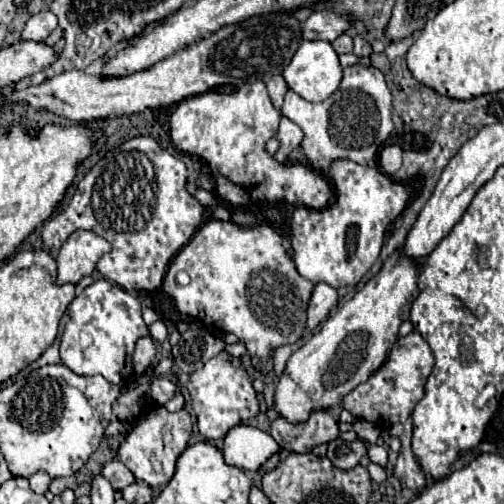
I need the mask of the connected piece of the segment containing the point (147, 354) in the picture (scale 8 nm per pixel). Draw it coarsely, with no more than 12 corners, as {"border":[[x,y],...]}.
{"border":[[152,337],[136,343],[134,371],[142,375],[156,357]]}

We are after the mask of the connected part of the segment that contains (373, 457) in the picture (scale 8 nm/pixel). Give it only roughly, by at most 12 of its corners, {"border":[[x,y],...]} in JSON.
{"border":[[370,445],[372,463],[386,467],[388,451],[382,445]]}

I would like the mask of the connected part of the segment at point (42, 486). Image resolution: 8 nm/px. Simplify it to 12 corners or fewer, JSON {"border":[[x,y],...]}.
{"border":[[44,471],[30,477],[30,487],[36,493],[46,493],[52,477]]}

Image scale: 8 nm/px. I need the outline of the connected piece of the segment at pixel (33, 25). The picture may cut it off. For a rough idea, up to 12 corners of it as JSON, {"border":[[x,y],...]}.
{"border":[[48,9],[26,21],[22,39],[44,41],[58,19]]}

